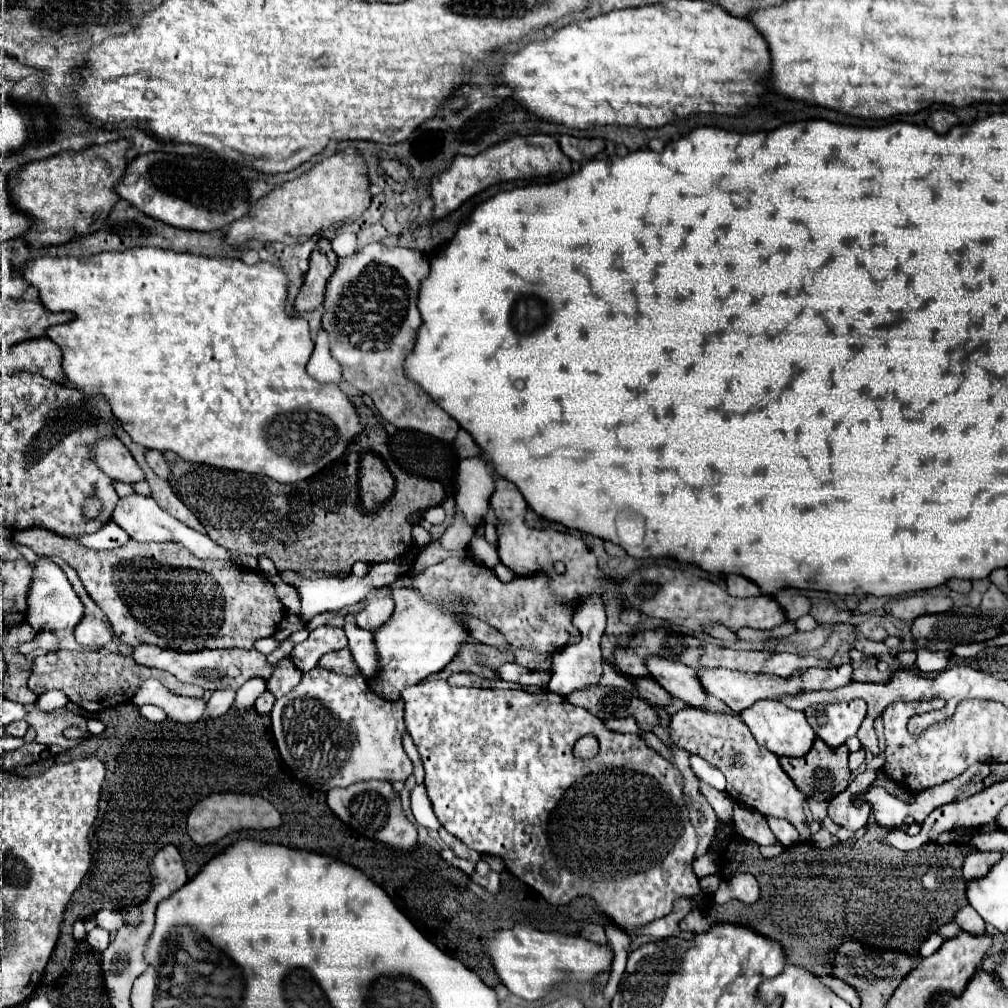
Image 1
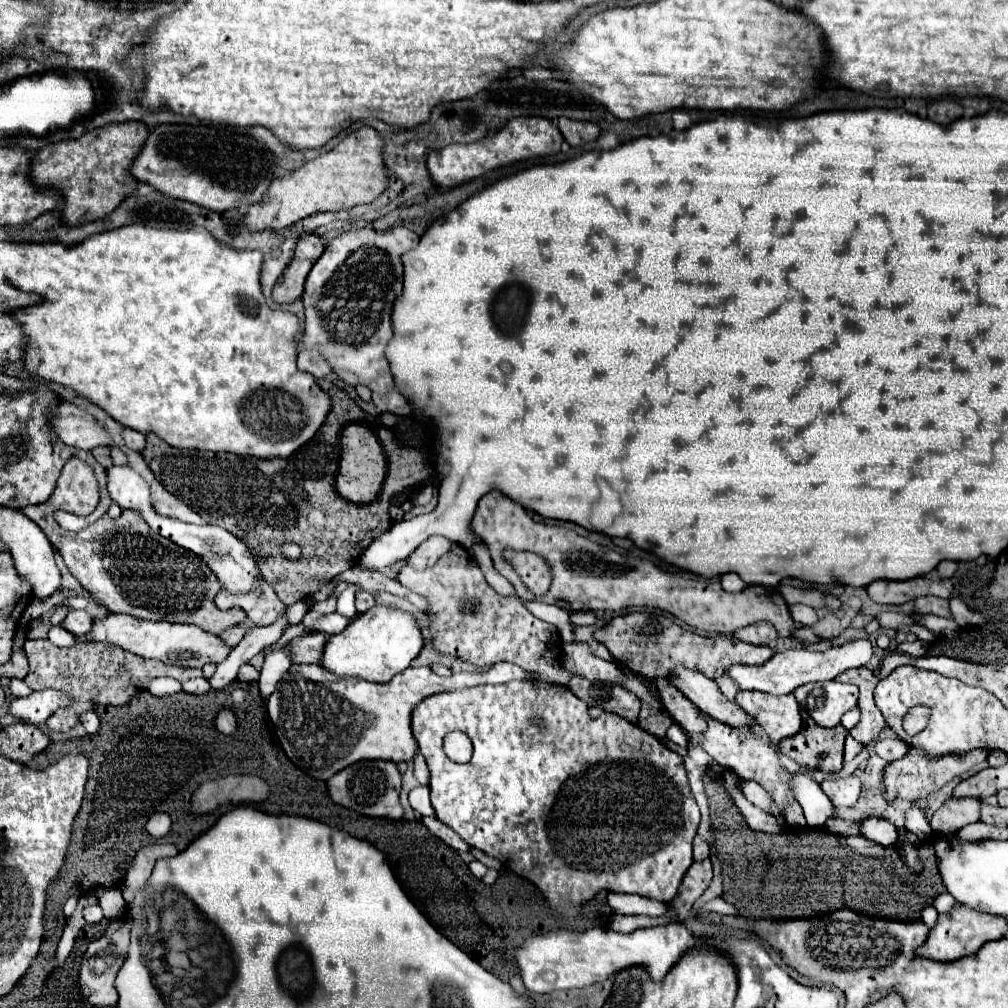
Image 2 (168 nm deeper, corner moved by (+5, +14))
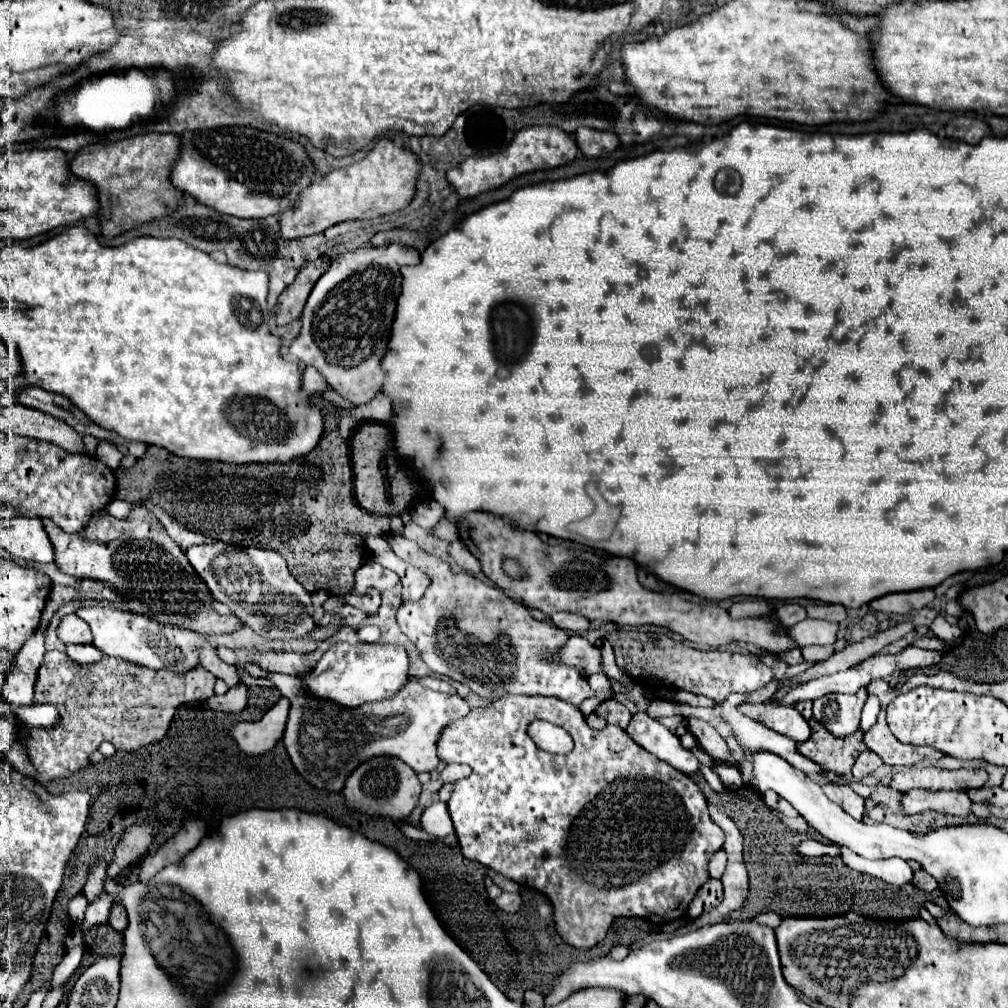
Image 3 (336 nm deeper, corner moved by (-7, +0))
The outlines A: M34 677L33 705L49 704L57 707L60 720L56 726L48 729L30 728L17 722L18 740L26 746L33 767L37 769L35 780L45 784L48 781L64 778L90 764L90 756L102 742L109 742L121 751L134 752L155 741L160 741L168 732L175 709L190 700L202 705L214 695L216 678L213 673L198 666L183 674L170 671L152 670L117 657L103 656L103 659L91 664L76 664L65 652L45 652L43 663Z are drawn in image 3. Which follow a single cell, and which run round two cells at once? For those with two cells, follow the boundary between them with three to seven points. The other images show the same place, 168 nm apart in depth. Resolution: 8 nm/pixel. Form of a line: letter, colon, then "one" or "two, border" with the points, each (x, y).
A: one

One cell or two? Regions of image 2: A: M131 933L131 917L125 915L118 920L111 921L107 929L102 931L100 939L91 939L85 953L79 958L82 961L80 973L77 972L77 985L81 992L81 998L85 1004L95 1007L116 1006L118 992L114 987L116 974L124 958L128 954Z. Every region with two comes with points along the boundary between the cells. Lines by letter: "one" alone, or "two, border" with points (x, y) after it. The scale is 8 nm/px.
A: one

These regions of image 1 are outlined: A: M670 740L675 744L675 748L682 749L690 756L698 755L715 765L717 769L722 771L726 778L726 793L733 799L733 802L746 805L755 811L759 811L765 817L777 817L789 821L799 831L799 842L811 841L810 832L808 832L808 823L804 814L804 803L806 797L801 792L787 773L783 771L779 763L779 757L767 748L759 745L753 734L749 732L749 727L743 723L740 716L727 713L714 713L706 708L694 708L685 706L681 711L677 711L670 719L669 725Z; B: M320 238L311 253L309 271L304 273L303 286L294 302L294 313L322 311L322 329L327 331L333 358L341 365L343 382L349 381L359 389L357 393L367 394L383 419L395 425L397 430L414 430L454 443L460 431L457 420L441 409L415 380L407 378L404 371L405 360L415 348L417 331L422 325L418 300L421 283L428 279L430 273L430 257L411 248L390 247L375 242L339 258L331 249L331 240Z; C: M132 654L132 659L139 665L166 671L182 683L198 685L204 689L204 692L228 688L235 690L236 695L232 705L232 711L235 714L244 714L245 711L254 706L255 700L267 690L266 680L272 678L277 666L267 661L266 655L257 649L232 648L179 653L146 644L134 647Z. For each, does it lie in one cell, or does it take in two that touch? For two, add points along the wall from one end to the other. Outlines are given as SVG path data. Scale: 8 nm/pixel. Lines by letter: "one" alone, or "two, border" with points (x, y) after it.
A: one
B: two, border (339, 258), (336, 268), (325, 285), (321, 309)
C: two, border (266, 679), (251, 677), (236, 691)

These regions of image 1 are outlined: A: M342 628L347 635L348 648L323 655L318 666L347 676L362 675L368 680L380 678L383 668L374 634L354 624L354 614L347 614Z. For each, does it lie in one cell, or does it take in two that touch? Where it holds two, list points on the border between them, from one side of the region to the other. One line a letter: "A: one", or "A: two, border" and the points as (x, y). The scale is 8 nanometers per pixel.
A: two, border (348, 647), (354, 661), (362, 674)

